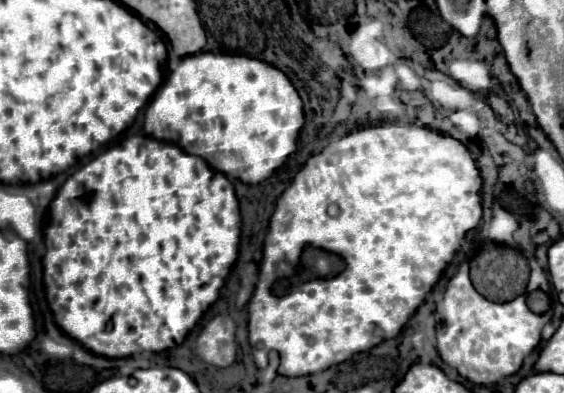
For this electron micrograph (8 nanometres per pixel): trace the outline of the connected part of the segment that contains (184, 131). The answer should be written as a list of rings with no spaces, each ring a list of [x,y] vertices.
[[[213,52],[185,56],[145,110],[147,136],[171,142],[245,184],[263,182],[295,152],[301,126],[303,102],[281,70],[255,58]]]

